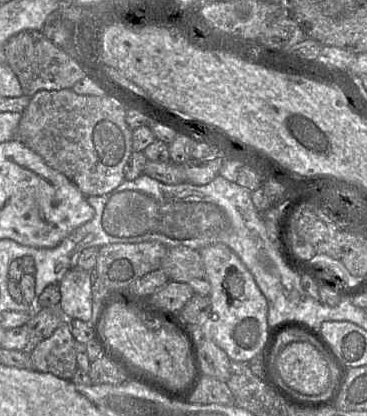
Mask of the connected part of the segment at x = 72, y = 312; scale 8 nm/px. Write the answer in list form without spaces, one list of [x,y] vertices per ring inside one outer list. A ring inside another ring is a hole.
[[[78,266],[70,269],[59,282],[61,300],[59,307],[64,317],[70,319],[79,319],[84,322],[90,322],[93,316],[93,300],[92,300],[92,282],[93,272],[80,269]]]

